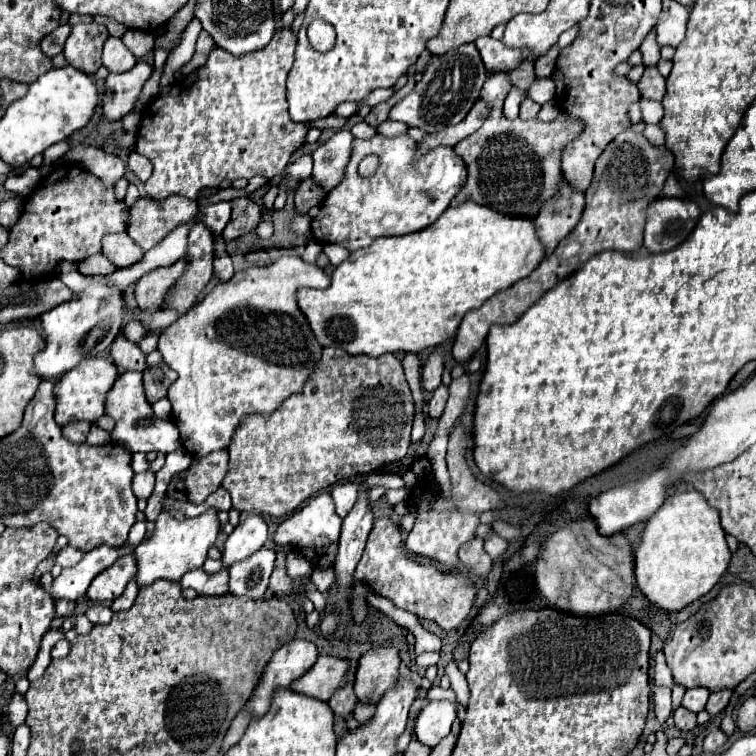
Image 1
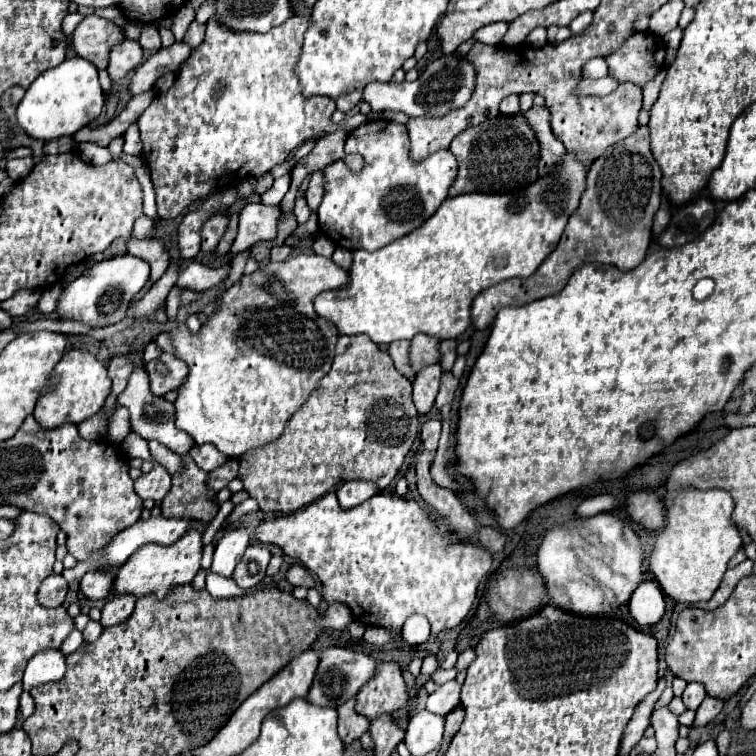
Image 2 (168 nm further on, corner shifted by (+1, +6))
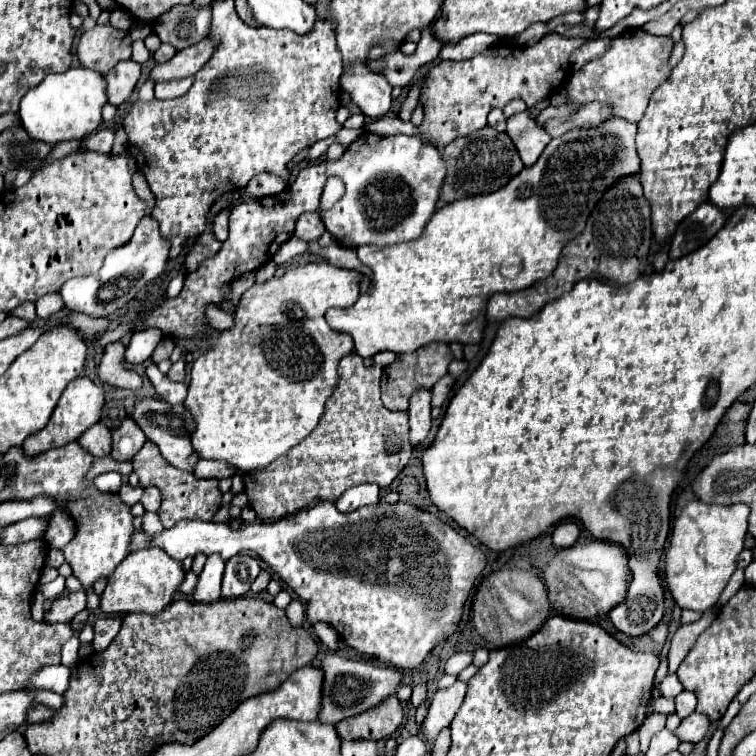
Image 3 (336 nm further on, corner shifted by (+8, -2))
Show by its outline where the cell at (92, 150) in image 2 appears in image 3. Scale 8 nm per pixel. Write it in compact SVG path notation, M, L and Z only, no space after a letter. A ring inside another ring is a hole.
M143 216L135 228L133 238L125 246L111 250L97 274L67 280L59 294L63 296L63 302L69 310L83 312L91 318L107 318L125 308L147 282L161 276L167 264L167 254L169 246L167 240L159 234L157 220L153 220L151 216Z

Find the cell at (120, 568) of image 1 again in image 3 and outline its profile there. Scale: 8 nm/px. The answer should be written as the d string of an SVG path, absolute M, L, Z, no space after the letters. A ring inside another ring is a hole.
M77 590L77 592L65 592L61 594L45 614L47 622L69 622L77 612L85 610L87 604L87 592Z

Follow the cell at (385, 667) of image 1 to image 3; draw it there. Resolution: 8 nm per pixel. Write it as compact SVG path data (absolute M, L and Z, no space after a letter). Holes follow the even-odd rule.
M393 694L391 698L387 698L387 702L381 702L379 706L373 706L371 710L365 710L355 718L339 722L337 732L345 740L355 738L381 740L393 734L401 726L401 722L403 722L403 708L399 698Z

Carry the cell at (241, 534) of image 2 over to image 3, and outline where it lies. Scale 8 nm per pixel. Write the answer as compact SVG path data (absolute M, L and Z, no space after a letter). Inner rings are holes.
M211 554L205 562L203 572L199 574L199 582L195 588L195 602L215 602L221 598L221 582L223 582L223 566L225 560L219 554Z

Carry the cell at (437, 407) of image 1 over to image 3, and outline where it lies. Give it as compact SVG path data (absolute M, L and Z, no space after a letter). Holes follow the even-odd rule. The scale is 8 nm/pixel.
M447 374L447 376L443 376L435 386L433 386L433 402L431 402L431 406L443 406L443 402L447 400L447 396L449 396L449 392L451 392L451 386L453 386L453 378Z

